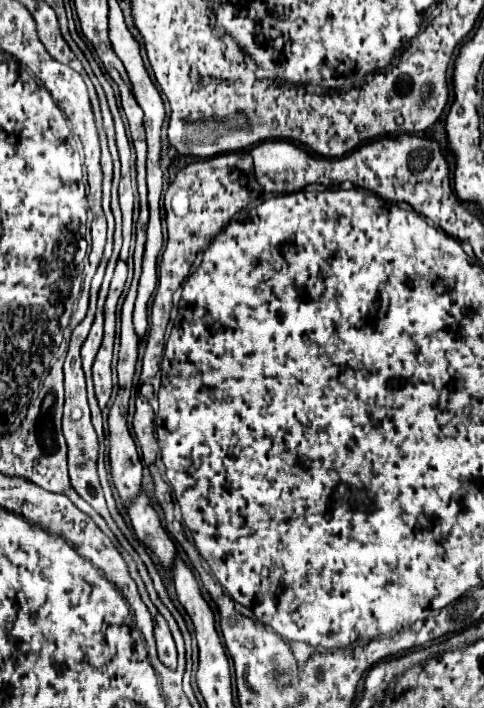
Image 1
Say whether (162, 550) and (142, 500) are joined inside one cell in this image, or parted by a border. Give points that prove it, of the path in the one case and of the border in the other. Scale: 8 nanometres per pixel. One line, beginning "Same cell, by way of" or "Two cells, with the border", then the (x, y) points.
Same cell, by way of (151, 529), (142, 517)

